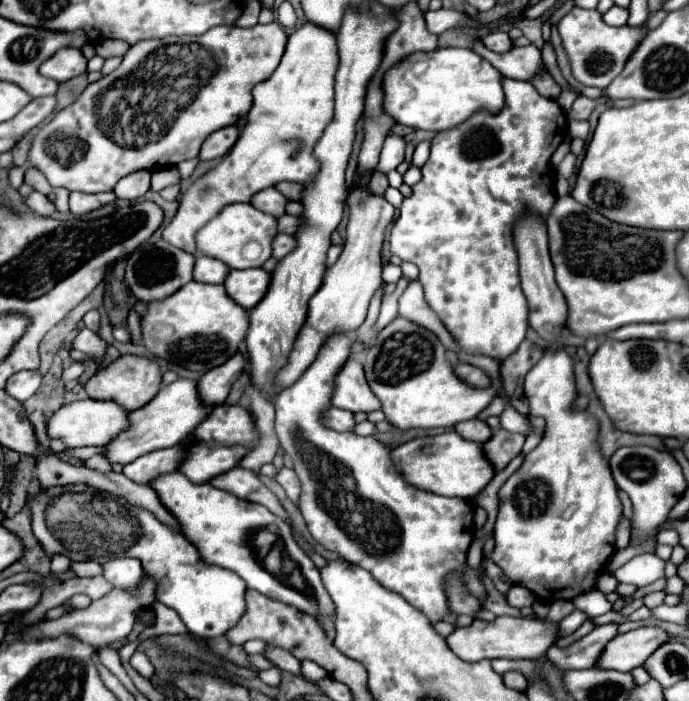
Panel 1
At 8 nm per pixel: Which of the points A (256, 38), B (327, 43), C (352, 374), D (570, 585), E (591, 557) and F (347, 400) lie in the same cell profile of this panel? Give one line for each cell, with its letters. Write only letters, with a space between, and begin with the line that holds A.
A
B
C F
D E

